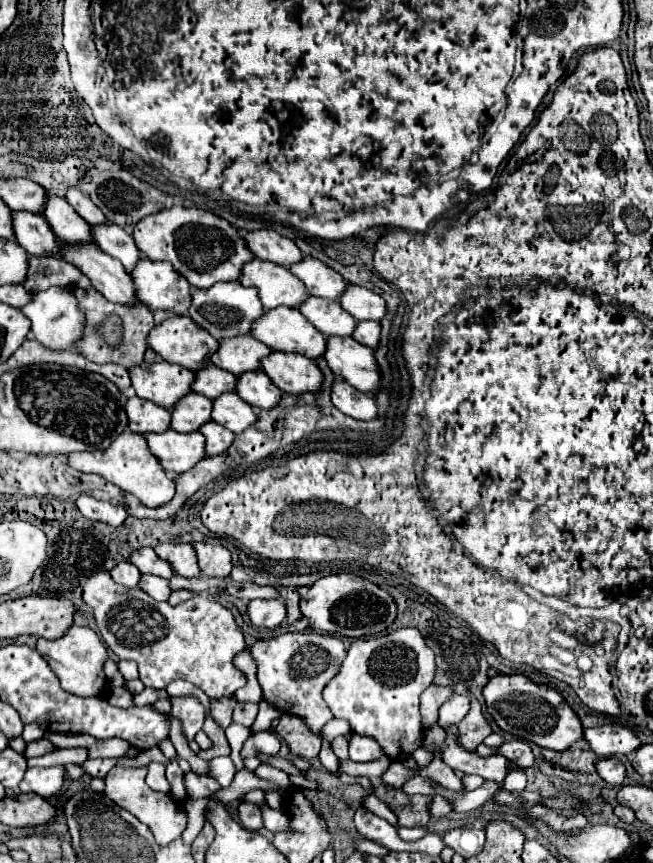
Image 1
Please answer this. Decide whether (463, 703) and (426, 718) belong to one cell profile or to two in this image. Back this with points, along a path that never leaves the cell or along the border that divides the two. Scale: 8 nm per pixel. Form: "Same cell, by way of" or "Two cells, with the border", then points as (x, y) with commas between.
Two cells, with the border (438, 724), (438, 713), (441, 709), (441, 706), (445, 704), (445, 702), (448, 702), (453, 697), (454, 693)

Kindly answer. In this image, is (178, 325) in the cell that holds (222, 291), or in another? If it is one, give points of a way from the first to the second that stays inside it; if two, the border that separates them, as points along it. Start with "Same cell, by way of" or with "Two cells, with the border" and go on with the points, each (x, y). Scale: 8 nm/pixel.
Two cells, with the border (188, 315), (195, 321), (196, 325), (199, 325), (201, 326), (201, 328), (207, 330), (207, 332), (211, 334), (213, 338), (216, 338), (219, 341)

